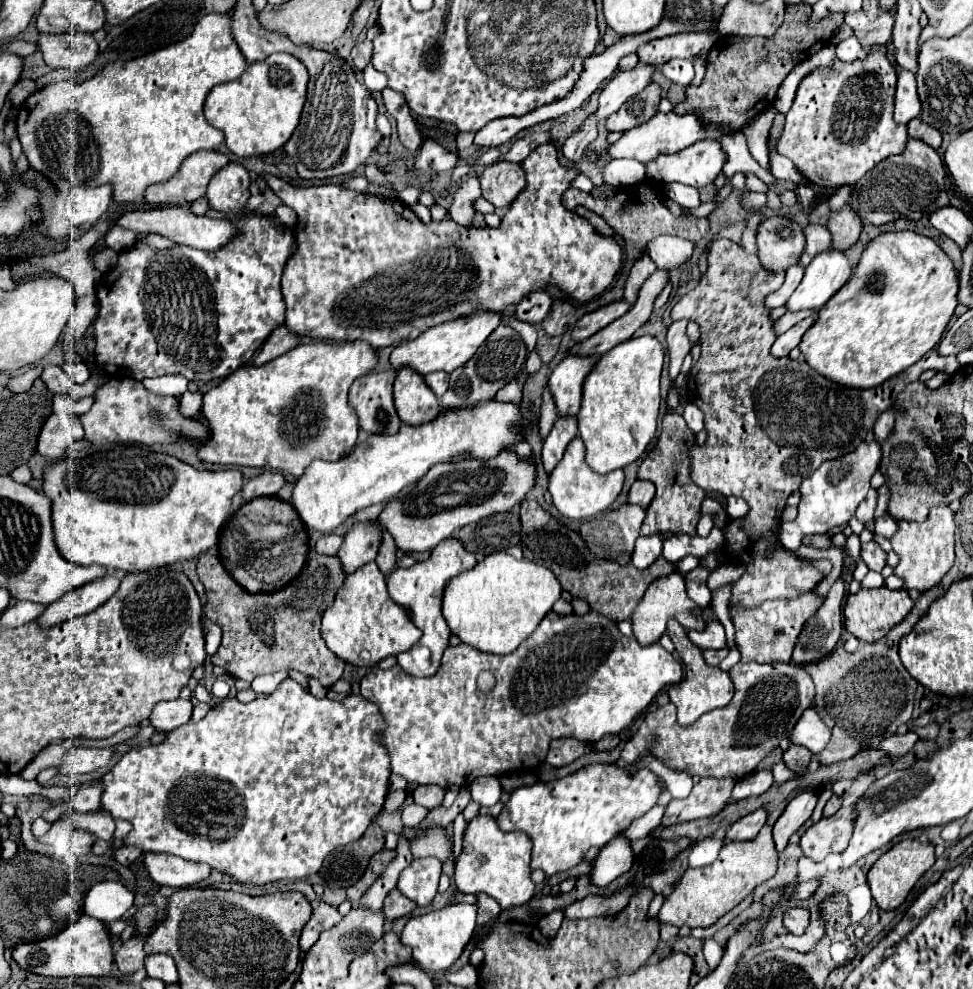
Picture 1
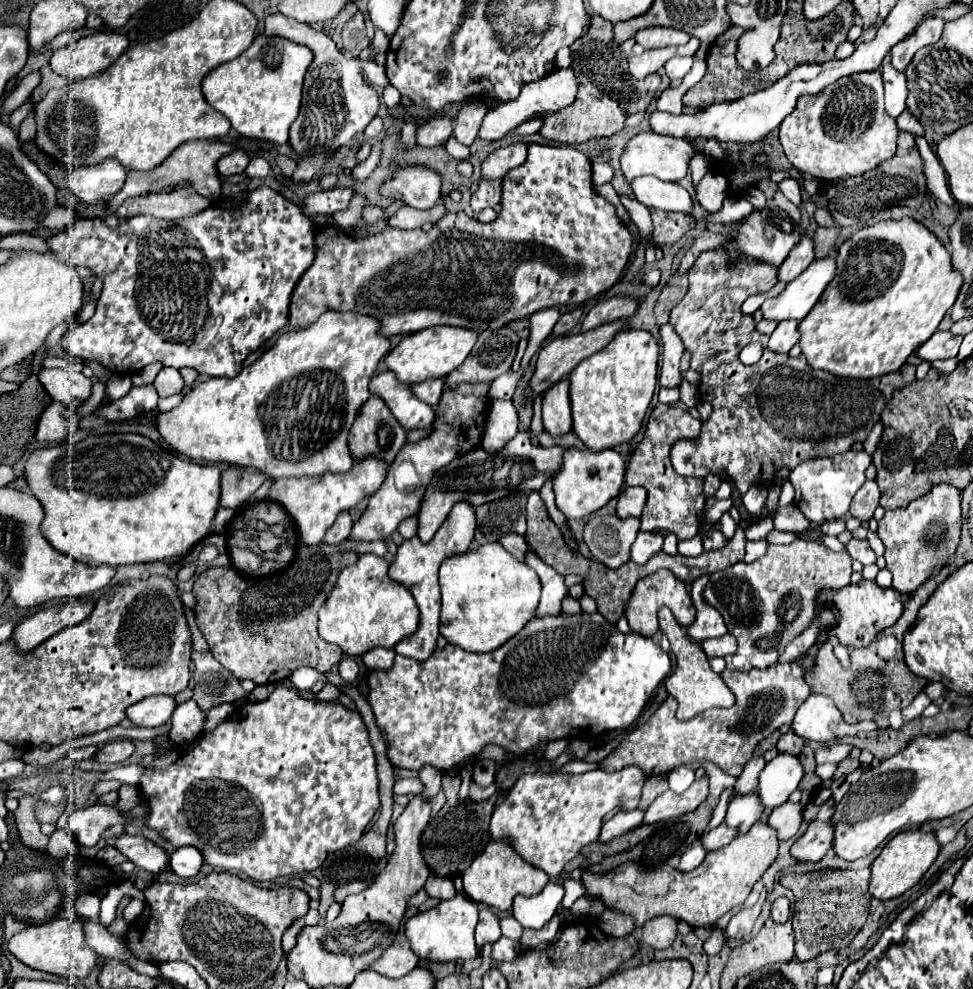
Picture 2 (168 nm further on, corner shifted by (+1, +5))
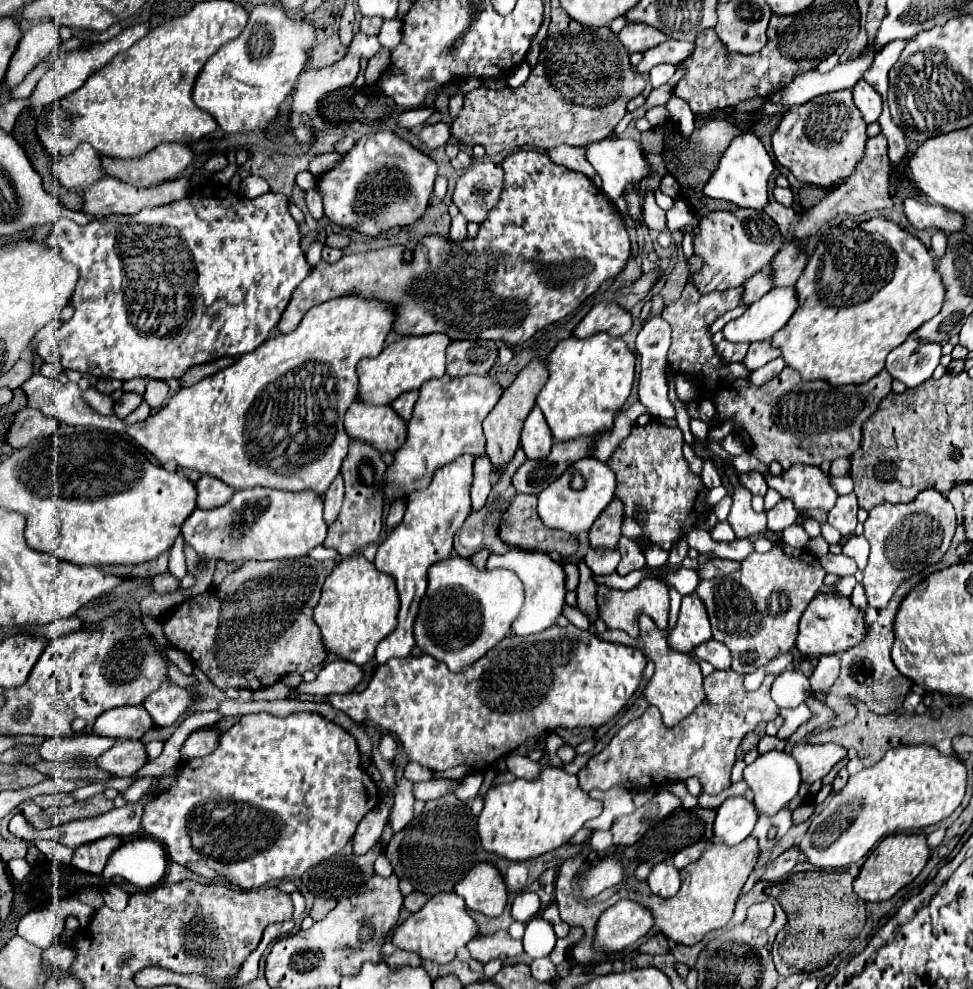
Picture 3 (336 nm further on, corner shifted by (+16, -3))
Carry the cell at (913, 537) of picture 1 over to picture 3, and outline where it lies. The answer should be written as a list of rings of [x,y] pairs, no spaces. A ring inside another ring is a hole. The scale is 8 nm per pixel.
[[[924,490],[908,504],[882,504],[872,508],[864,522],[864,538],[870,542],[870,558],[864,568],[864,588],[868,604],[886,608],[896,588],[910,576],[924,572],[942,560],[950,548],[956,530],[956,514],[952,504],[936,490]]]

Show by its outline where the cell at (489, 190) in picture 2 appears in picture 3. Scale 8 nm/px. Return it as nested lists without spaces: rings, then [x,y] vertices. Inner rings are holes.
[[[456,216],[452,218],[452,228],[450,228],[450,238],[452,240],[464,240],[466,238],[466,224],[468,220],[464,220],[464,216]]]

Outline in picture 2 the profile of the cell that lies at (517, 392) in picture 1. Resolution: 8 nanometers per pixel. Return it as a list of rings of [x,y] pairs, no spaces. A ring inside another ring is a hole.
[[[493,400],[487,416],[487,430],[481,448],[489,454],[501,452],[503,446],[517,434],[517,408],[507,400]]]

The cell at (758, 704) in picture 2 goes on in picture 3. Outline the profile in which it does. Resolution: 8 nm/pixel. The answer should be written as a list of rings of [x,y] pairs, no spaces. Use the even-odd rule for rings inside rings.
[[[714,670],[704,678],[706,702],[674,728],[666,728],[660,712],[654,706],[648,706],[640,718],[620,728],[610,744],[586,762],[578,772],[580,788],[590,792],[594,788],[608,790],[620,784],[622,788],[632,790],[696,776],[702,784],[702,792],[720,794],[732,784],[730,768],[736,762],[736,750],[742,738],[760,722],[772,722],[778,718],[780,708],[770,698],[772,680],[774,674],[768,674],[758,690],[748,692],[740,674],[734,674],[732,670]]]

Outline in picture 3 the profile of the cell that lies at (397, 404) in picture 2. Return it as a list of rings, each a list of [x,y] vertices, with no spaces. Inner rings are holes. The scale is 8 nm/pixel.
[[[354,400],[346,412],[344,426],[350,438],[370,442],[380,452],[396,452],[406,440],[406,420],[388,408],[372,408],[364,400]]]

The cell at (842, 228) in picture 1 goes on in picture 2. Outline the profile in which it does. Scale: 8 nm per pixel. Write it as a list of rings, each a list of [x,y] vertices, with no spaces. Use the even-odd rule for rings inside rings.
[[[817,228],[815,230],[815,234],[813,234],[815,258],[825,258],[833,252],[837,234],[839,234],[839,228]]]

